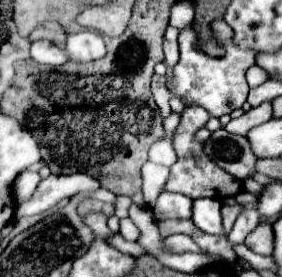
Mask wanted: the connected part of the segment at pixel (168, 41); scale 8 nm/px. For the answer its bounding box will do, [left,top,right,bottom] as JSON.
[164,26,178,66]

